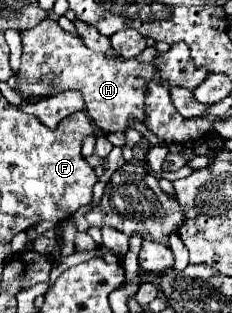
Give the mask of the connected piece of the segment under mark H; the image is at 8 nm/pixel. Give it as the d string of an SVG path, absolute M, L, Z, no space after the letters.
M46 18L32 30L22 32L22 66L18 70L18 86L16 92L22 96L48 96L48 94L58 94L68 88L78 88L84 94L86 102L86 112L90 120L102 130L102 132L124 132L128 126L128 118L138 118L140 122L144 120L144 92L148 80L156 78L156 70L152 64L144 64L138 60L126 60L126 58L116 58L116 56L104 56L88 50L84 42L80 42L78 36L72 36L70 32L64 32L60 24L52 18Z

